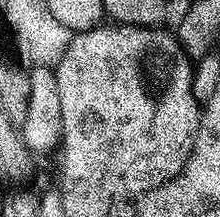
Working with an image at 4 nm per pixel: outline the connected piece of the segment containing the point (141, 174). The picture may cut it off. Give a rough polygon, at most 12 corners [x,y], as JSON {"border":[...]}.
{"border":[[171,30],[71,36],[54,68],[70,135],[144,192],[200,128]]}

